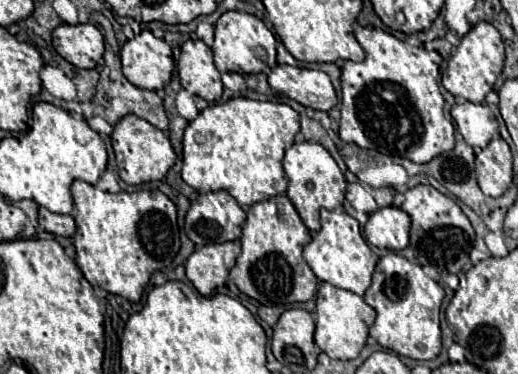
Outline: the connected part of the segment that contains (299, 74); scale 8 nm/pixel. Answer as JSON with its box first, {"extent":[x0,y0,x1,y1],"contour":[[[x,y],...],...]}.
{"extent":[269,64,337,110],"contour":[[[279,64],[269,72],[269,86],[313,110],[331,110],[337,104],[335,88],[321,70]]]}

